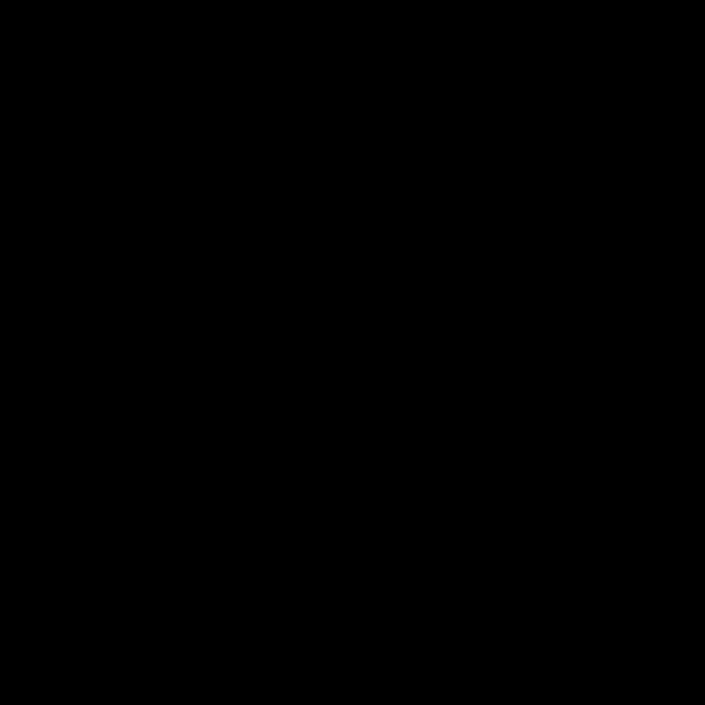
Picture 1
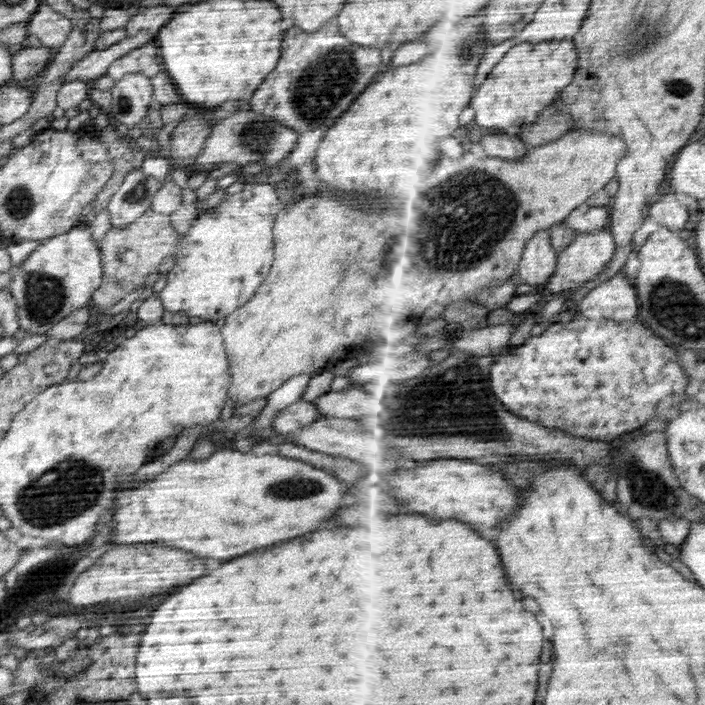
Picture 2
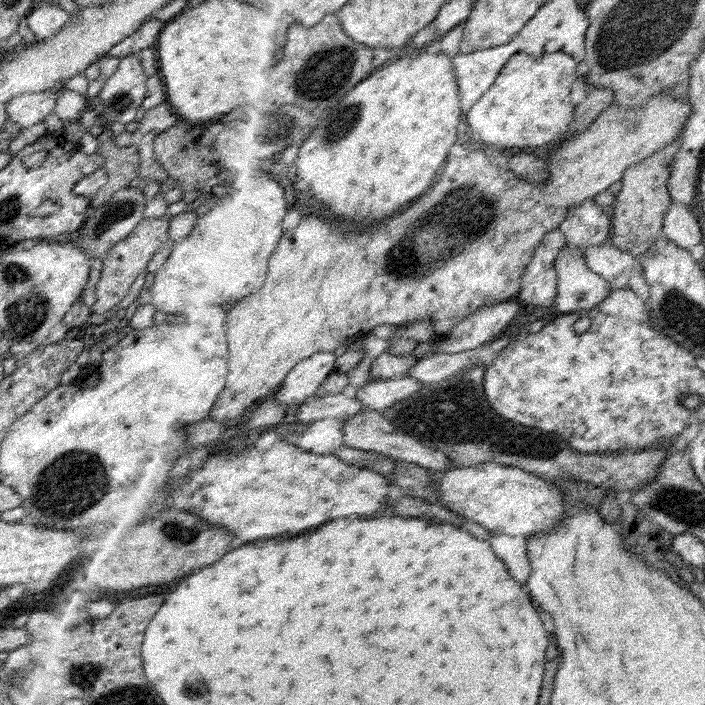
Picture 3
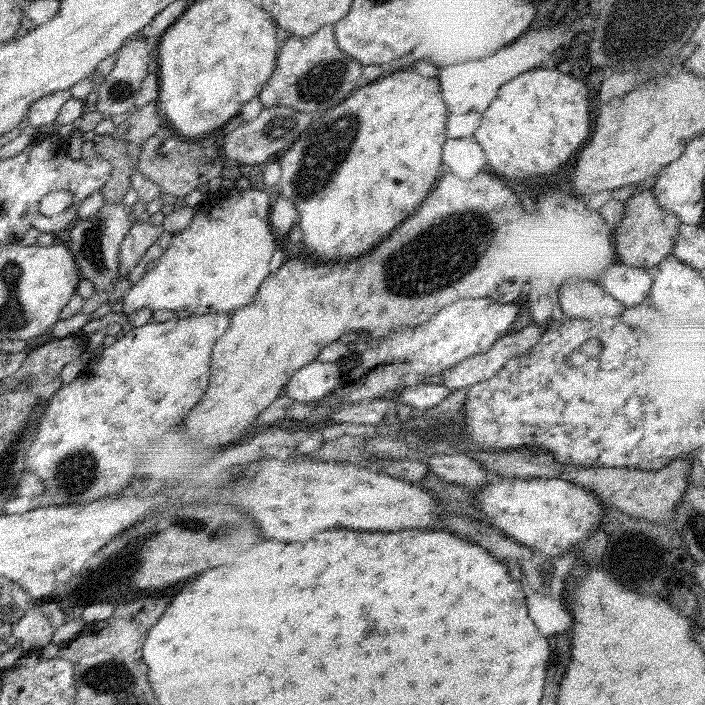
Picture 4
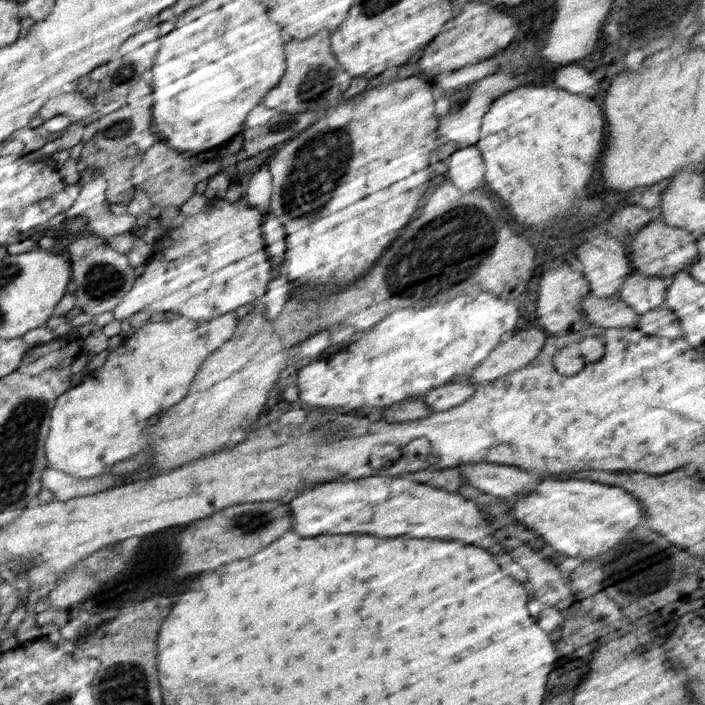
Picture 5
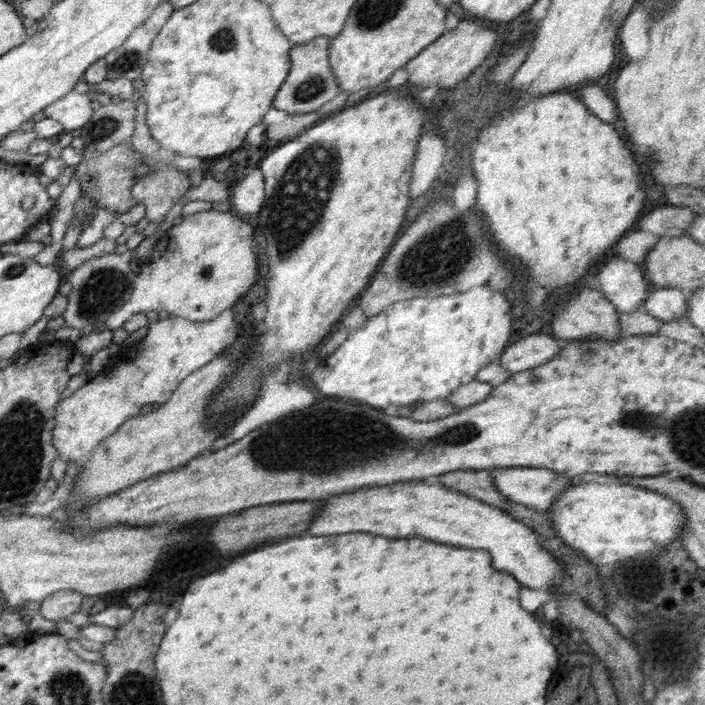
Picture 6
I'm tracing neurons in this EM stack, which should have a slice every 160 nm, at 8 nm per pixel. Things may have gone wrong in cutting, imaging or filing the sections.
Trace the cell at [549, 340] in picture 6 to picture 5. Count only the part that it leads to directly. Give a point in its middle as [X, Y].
[519, 353]

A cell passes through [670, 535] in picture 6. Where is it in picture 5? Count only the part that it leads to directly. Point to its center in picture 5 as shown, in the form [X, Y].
[580, 518]

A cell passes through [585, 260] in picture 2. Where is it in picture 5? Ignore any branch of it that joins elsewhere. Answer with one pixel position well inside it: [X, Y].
[643, 293]

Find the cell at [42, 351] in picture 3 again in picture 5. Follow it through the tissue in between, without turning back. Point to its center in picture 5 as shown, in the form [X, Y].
[3, 461]

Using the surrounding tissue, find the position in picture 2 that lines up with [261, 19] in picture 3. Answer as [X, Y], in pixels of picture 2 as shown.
[257, 18]

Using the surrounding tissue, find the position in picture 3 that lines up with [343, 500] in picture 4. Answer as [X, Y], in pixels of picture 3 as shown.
[345, 494]

